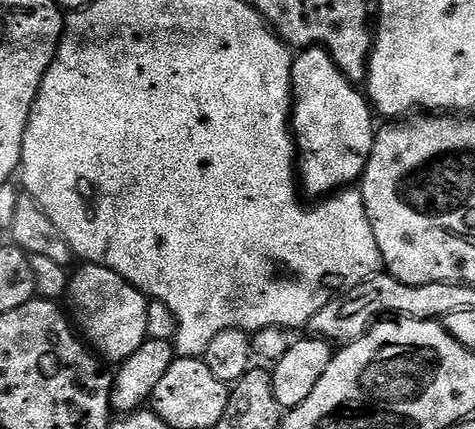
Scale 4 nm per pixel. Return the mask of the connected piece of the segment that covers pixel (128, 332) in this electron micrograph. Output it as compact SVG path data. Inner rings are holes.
M88 263L80 268L84 269L71 274L67 292L67 296L72 297L72 309L76 312L74 321L79 332L105 362L119 363L130 359L130 355L134 355L134 351L138 351L138 347L142 347L142 343L150 337L149 298L104 265Z

